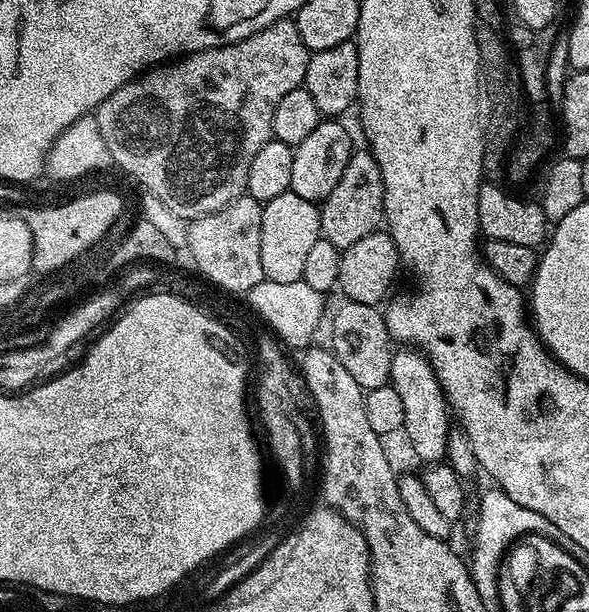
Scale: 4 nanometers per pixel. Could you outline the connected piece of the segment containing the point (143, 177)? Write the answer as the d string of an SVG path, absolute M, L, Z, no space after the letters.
M292 19L277 20L270 28L264 28L261 32L251 34L251 38L243 38L234 44L219 46L218 48L208 48L202 52L190 52L172 62L166 62L160 66L154 66L148 72L142 72L135 80L130 80L115 94L97 107L95 113L99 122L99 134L103 134L103 142L107 144L109 159L114 165L125 171L126 177L141 183L147 191L155 194L156 200L163 202L171 214L175 214L183 221L192 222L201 216L206 216L212 212L225 208L233 200L239 199L245 192L247 186L247 170L251 170L251 158L259 154L259 150L269 140L274 139L273 119L275 118L275 106L279 106L279 101L283 99L283 94L291 94L291 90L302 87L307 74L307 62L311 53L303 38L299 34L296 23Z

